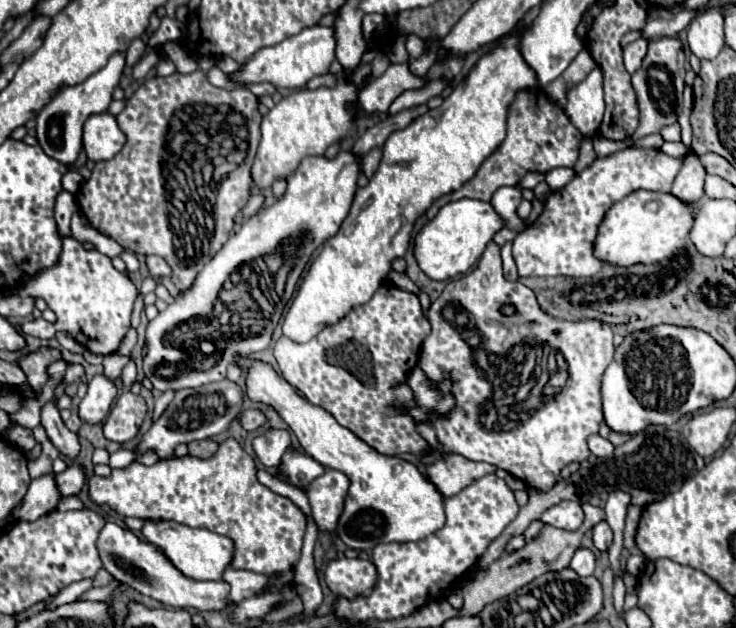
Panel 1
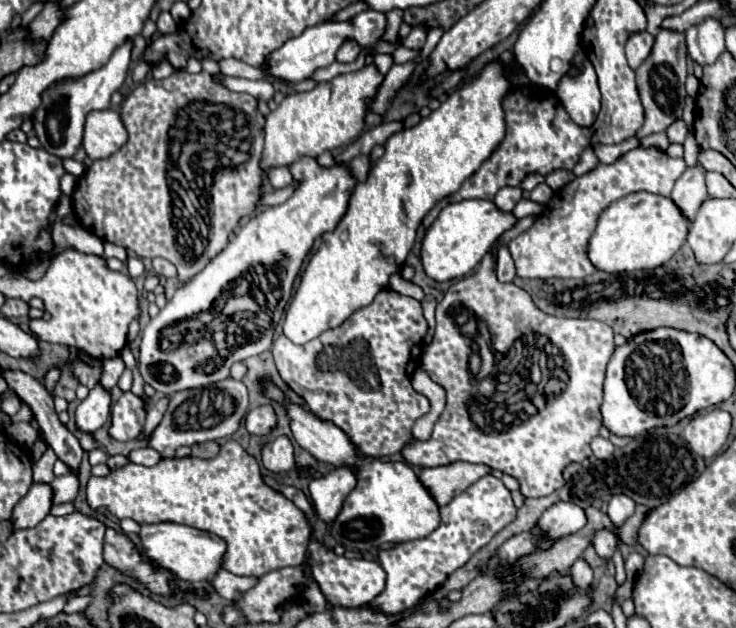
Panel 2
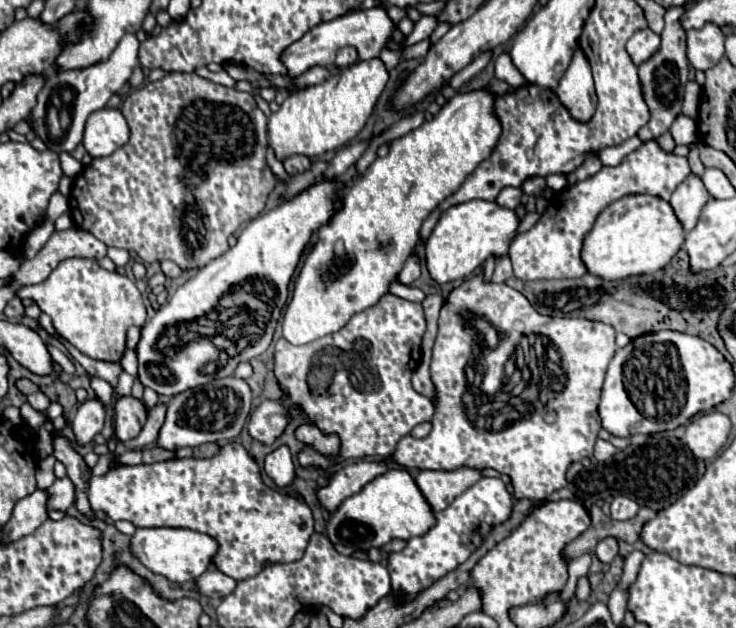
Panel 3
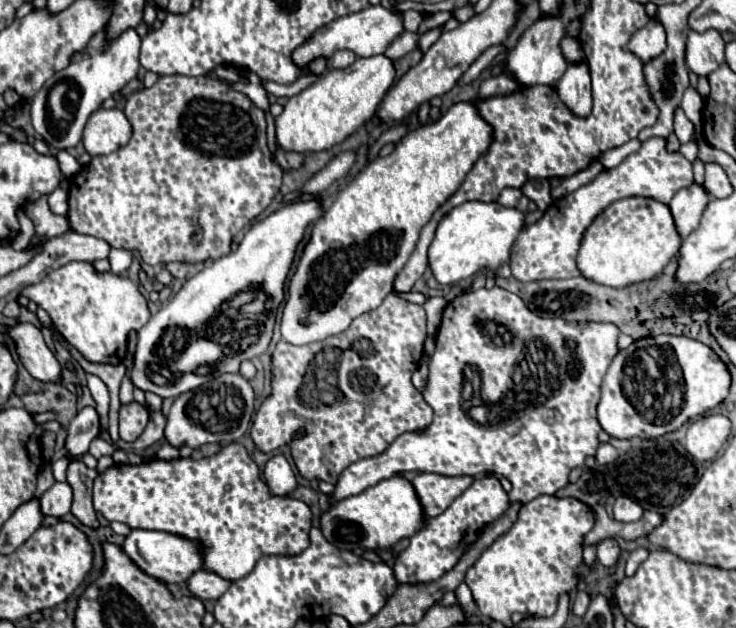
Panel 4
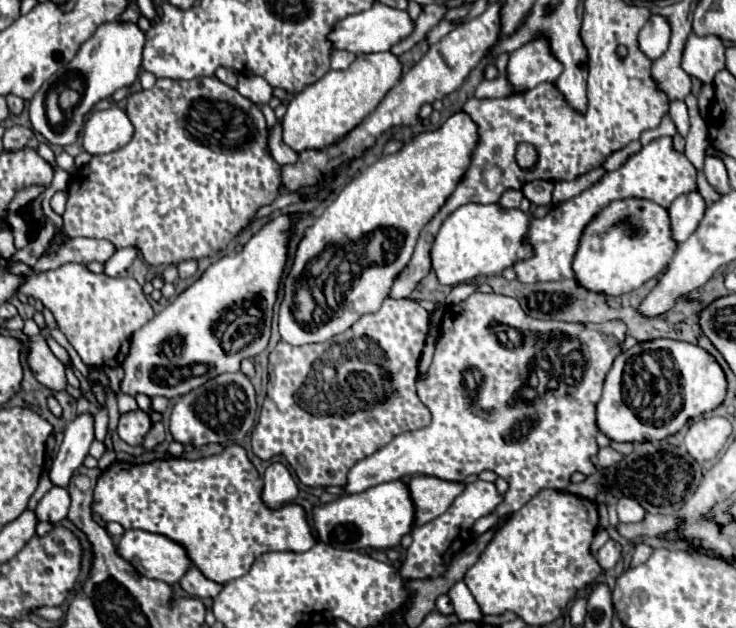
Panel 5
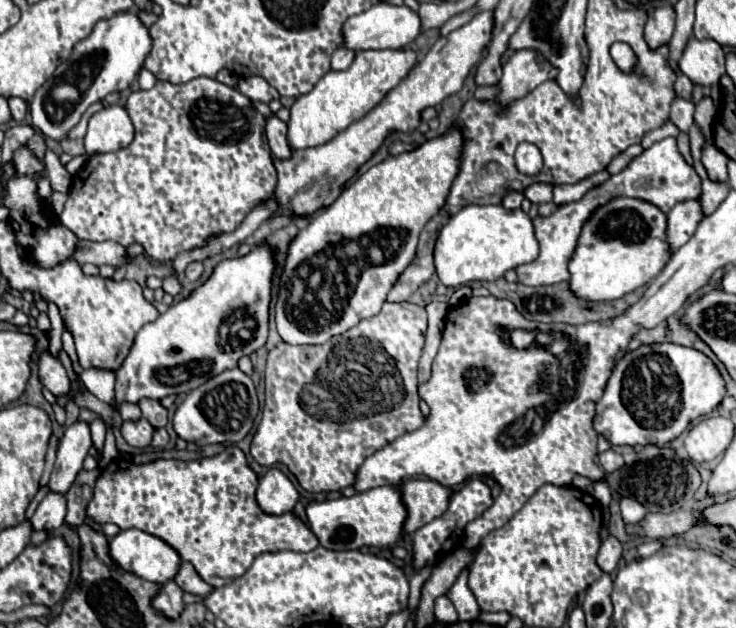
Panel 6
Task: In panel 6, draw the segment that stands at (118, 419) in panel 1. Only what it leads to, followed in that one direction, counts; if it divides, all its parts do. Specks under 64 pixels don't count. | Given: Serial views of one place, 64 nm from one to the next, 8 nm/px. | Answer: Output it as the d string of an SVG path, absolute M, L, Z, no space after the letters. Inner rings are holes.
M138 418L138 420L128 420L128 422L122 422L122 438L130 444L130 446L136 446L136 448L146 448L152 440L152 434L154 434L154 428L152 424L146 420L146 418Z

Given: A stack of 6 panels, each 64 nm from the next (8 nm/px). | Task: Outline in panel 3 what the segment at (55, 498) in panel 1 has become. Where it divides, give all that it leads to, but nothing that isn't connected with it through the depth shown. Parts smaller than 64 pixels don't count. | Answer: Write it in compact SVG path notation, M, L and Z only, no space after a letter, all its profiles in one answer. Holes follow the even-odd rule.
M34 490L26 498L18 500L18 504L14 506L12 518L2 528L4 542L12 542L26 534L32 534L48 518L46 500L48 500L46 490Z

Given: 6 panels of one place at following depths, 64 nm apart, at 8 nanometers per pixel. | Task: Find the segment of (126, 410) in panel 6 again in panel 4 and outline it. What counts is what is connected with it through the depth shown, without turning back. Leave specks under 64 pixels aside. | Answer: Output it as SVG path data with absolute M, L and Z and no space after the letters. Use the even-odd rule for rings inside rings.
M126 374L122 380L122 386L120 386L120 402L122 404L130 404L134 400L132 390L134 390L134 384L132 384L132 380L128 380L128 374Z

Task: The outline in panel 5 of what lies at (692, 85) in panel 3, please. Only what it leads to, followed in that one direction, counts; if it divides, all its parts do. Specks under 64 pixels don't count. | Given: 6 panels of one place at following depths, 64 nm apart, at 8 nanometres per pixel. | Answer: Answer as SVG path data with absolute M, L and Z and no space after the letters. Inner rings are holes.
M690 94L685 98L684 102L688 107L690 118L690 134L686 136L684 156L686 156L698 170L702 170L702 166L704 166L704 150L706 150L706 146L710 146L708 127L706 126L704 118L700 116L696 96Z

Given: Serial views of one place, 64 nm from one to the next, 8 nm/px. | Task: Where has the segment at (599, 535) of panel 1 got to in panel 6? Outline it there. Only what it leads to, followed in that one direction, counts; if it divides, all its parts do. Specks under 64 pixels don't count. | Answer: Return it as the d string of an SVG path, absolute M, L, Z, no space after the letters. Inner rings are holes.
M608 536L598 550L596 562L604 572L612 572L618 566L620 556L622 556L622 544L614 536Z

